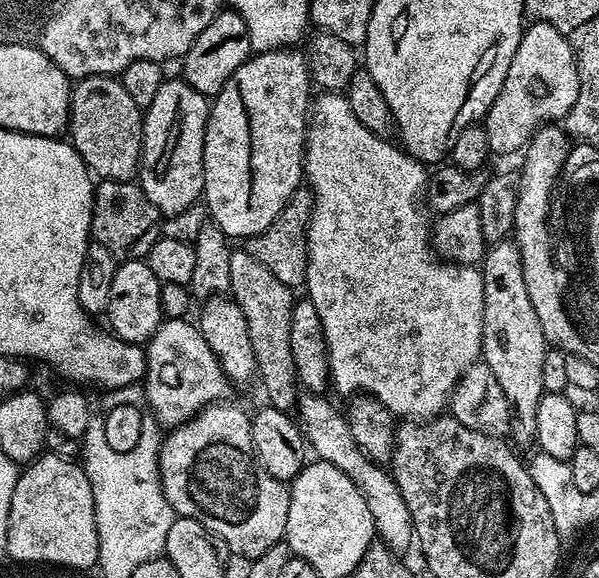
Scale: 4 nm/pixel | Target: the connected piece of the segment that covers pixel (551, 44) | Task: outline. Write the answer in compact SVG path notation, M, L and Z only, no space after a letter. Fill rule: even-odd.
M528 23L517 54L513 54L509 74L505 74L505 82L482 121L492 153L496 157L522 153L540 122L559 122L569 115L578 93L579 71L570 39L551 24Z

